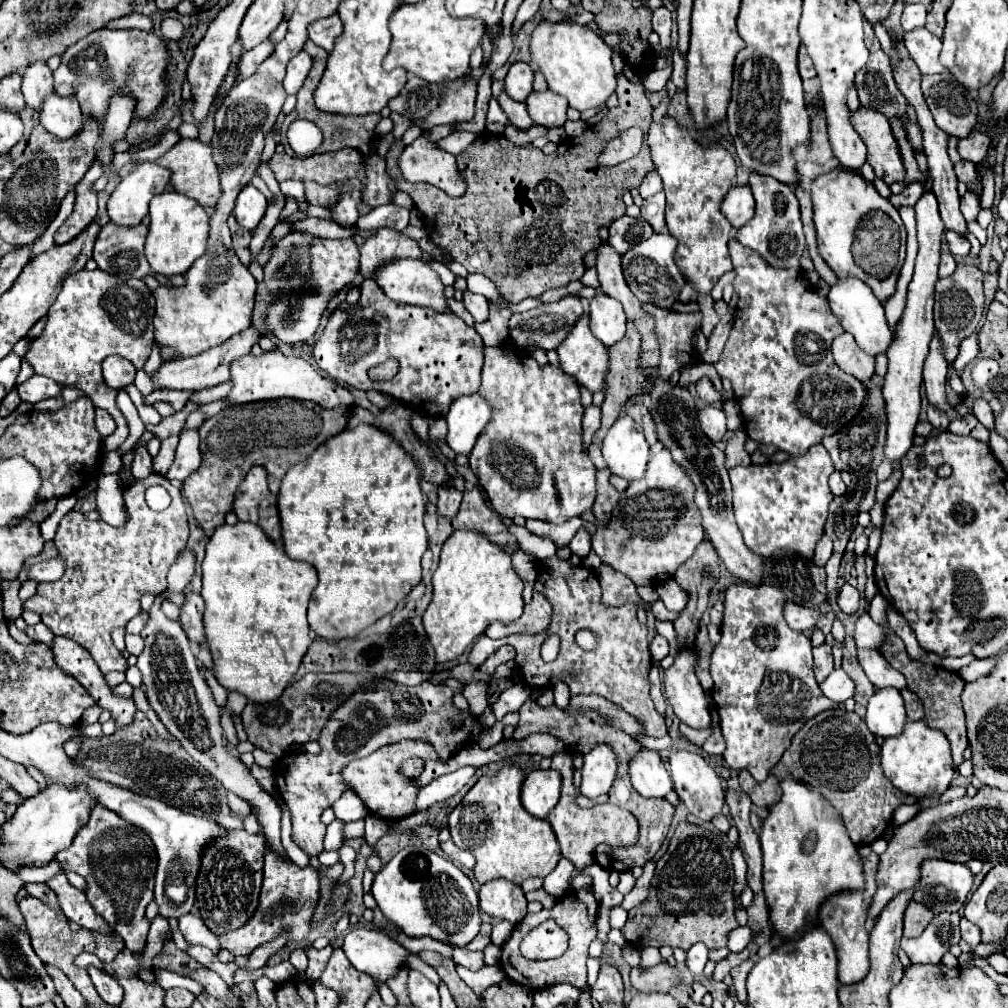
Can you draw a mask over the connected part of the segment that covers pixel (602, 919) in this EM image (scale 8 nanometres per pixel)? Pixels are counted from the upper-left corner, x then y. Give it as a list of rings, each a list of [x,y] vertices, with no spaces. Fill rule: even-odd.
[[[599,908],[597,912],[597,930],[599,930],[599,938],[603,938],[603,942],[607,942],[607,932],[611,930],[609,926],[609,908]]]

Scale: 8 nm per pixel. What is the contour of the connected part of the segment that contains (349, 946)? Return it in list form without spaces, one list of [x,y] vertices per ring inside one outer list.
[[[351,928],[345,936],[343,950],[359,972],[369,974],[377,982],[387,982],[397,976],[401,968],[409,966],[409,950],[387,934],[375,930]]]

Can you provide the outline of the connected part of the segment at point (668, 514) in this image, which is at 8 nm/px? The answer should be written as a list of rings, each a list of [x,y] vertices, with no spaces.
[[[663,448],[661,452],[651,456],[645,476],[631,482],[629,488],[621,494],[615,512],[611,512],[611,520],[605,526],[595,520],[595,554],[617,572],[625,574],[637,586],[661,586],[663,576],[673,578],[677,568],[687,558],[691,558],[691,552],[695,552],[695,548],[705,538],[699,520],[699,508],[695,508],[693,498],[695,484],[691,484],[687,472],[683,472],[683,468],[675,464],[671,452]]]

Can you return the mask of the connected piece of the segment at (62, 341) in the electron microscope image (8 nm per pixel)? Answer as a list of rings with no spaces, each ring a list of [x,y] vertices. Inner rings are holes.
[[[83,268],[75,274],[69,274],[55,304],[49,308],[47,326],[43,334],[31,342],[31,348],[25,354],[25,360],[33,366],[35,374],[49,376],[61,386],[59,395],[35,404],[34,409],[55,412],[65,405],[62,390],[77,388],[85,396],[89,396],[97,408],[103,408],[113,416],[117,428],[105,438],[105,452],[117,450],[127,440],[129,426],[115,404],[117,390],[107,388],[107,384],[103,384],[101,362],[109,354],[119,354],[131,360],[137,370],[141,370],[153,348],[153,312],[155,298],[143,280],[121,280],[99,268],[93,272]]]

